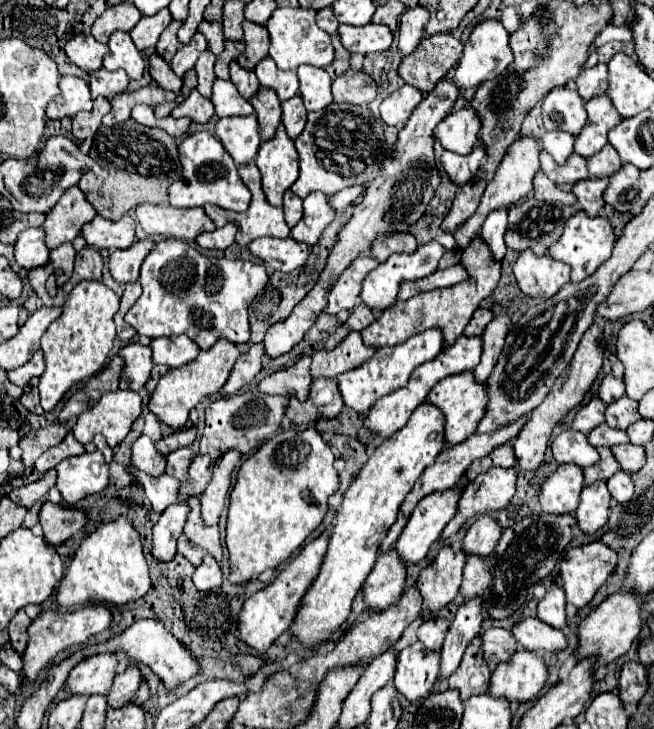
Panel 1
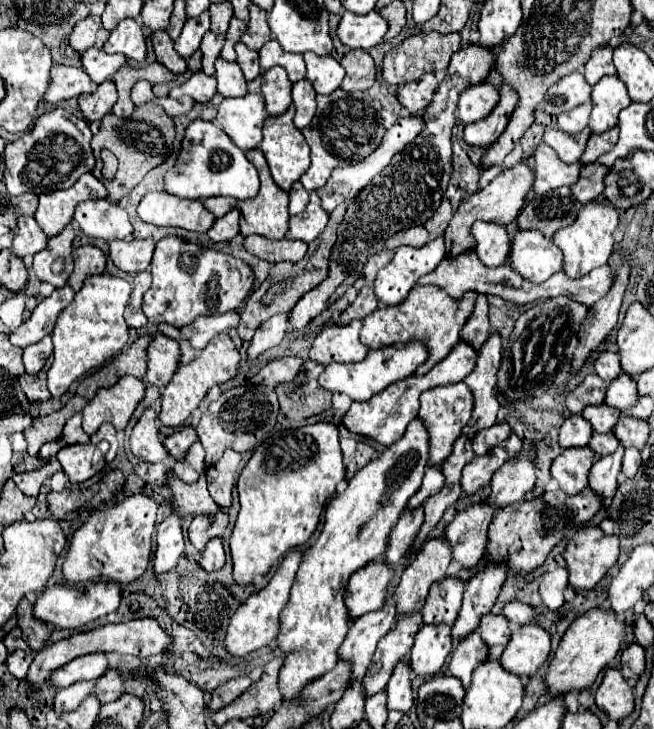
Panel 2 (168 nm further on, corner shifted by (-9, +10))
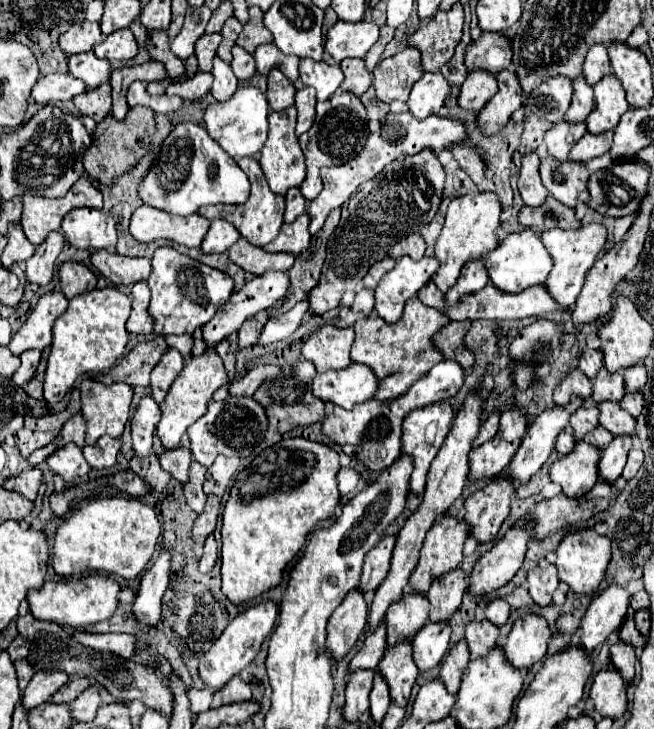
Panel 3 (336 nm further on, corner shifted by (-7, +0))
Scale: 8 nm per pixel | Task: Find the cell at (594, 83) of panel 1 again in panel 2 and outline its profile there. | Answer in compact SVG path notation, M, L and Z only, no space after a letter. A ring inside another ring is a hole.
M603 46L603 48L597 48L589 62L585 64L585 80L595 86L603 76L609 76L609 74L615 74L615 66L613 66L613 48L611 46Z

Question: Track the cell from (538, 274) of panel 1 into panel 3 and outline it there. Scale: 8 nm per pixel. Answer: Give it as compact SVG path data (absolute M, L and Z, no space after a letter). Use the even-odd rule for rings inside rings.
M521 230L515 234L509 234L493 252L485 256L487 270L491 282L511 294L523 292L529 286L543 284L545 278L549 276L549 270L553 268L553 258L549 258L549 252L545 250L541 238L533 230Z

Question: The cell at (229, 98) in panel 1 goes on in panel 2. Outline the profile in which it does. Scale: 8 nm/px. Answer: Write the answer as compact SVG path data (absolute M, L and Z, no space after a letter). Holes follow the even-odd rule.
M221 56L215 60L215 76L217 76L217 92L223 98L237 98L247 94L247 82L241 74L237 62L227 62Z

